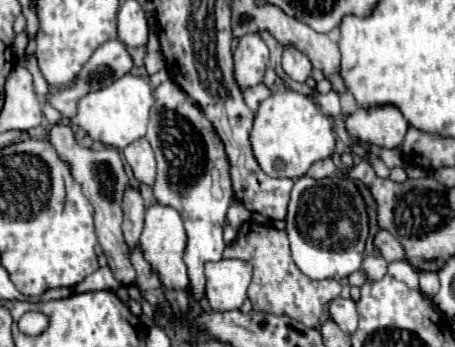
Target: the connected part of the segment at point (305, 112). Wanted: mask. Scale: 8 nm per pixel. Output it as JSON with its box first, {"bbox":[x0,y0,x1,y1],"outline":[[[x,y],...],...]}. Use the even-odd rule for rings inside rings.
{"bbox":[250,90,336,180],"outline":[[[276,90],[260,104],[254,118],[250,142],[260,168],[268,176],[296,180],[304,176],[314,162],[332,156],[336,136],[330,118],[318,110],[310,96],[298,94],[294,90]]]}

